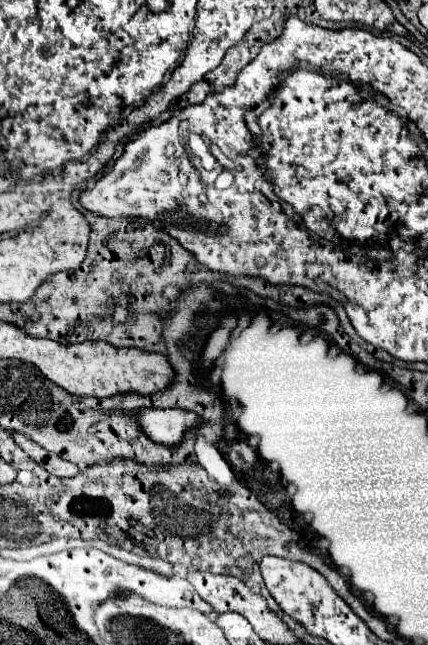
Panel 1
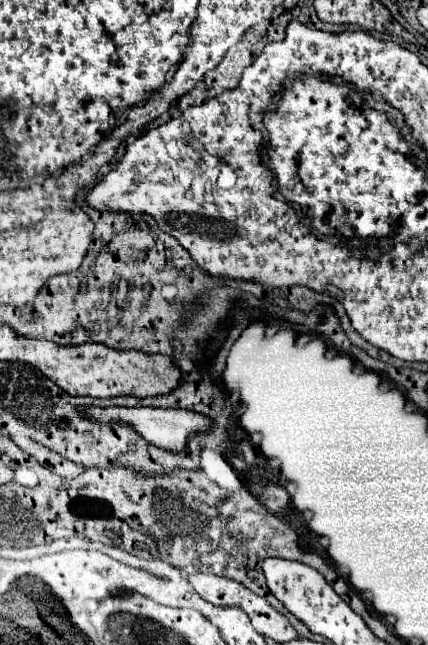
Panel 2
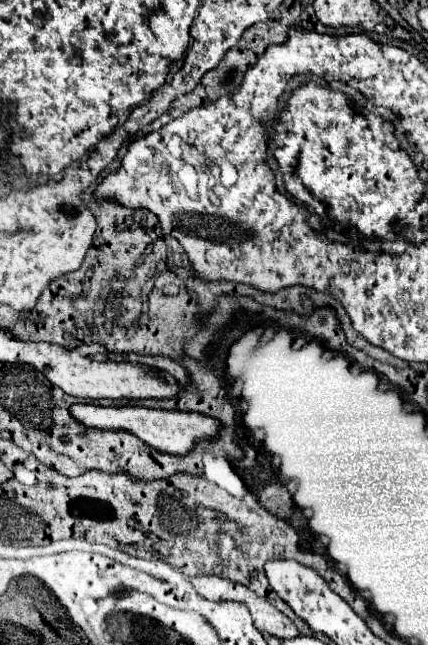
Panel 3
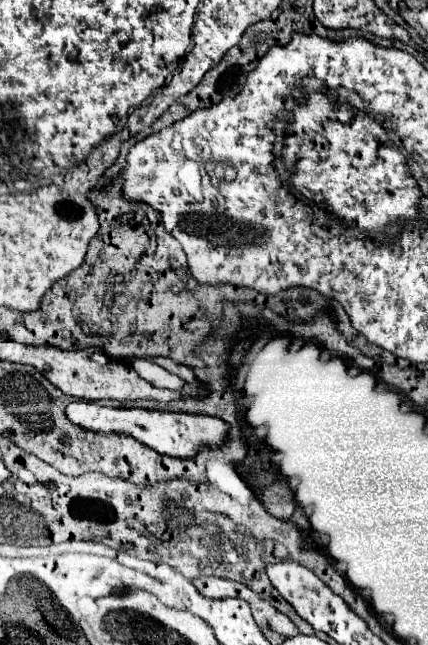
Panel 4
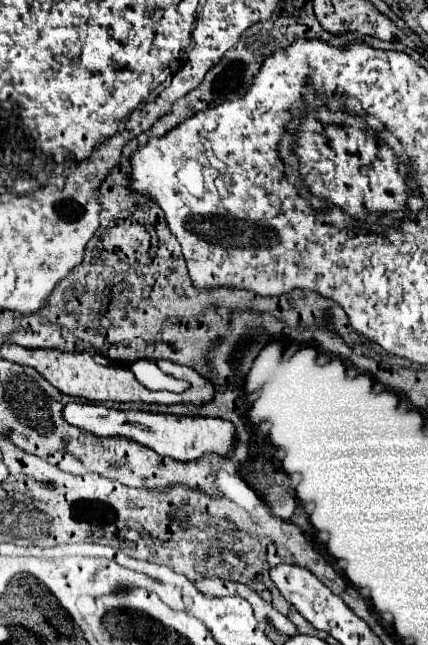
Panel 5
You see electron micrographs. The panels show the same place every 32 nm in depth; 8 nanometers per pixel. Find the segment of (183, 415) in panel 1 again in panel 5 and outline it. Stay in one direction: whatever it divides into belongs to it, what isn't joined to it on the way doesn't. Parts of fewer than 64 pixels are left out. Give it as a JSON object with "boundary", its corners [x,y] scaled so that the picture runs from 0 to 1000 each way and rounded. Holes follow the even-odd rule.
{"boundary":[[[164,623],[150,633],[150,651],[178,664],[192,664],[220,676],[290,676],[308,679],[374,707],[444,716],[481,701],[533,704],[547,688],[547,657],[519,648],[477,645],[407,645],[407,642],[360,642],[332,636],[266,636],[215,623]]]}

